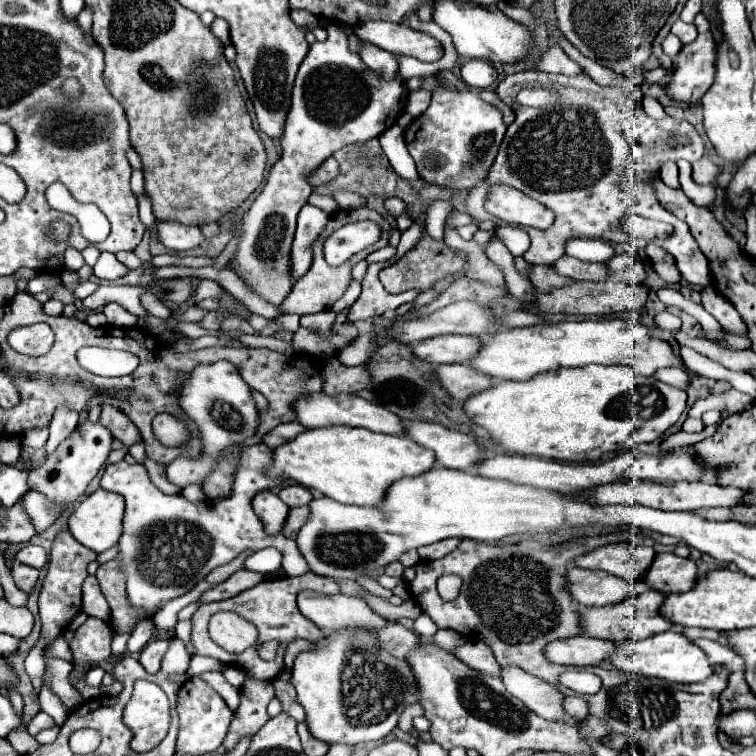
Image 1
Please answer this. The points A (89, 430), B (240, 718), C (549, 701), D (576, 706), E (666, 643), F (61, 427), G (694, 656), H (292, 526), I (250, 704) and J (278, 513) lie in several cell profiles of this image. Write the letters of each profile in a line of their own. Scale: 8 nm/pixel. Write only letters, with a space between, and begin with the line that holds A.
A
B I
C
D
E G
F
H
J

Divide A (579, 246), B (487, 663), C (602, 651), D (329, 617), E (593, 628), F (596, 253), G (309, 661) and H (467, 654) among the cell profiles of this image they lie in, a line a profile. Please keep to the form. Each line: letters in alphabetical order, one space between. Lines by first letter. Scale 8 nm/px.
A F
B H
C
D
E
G

